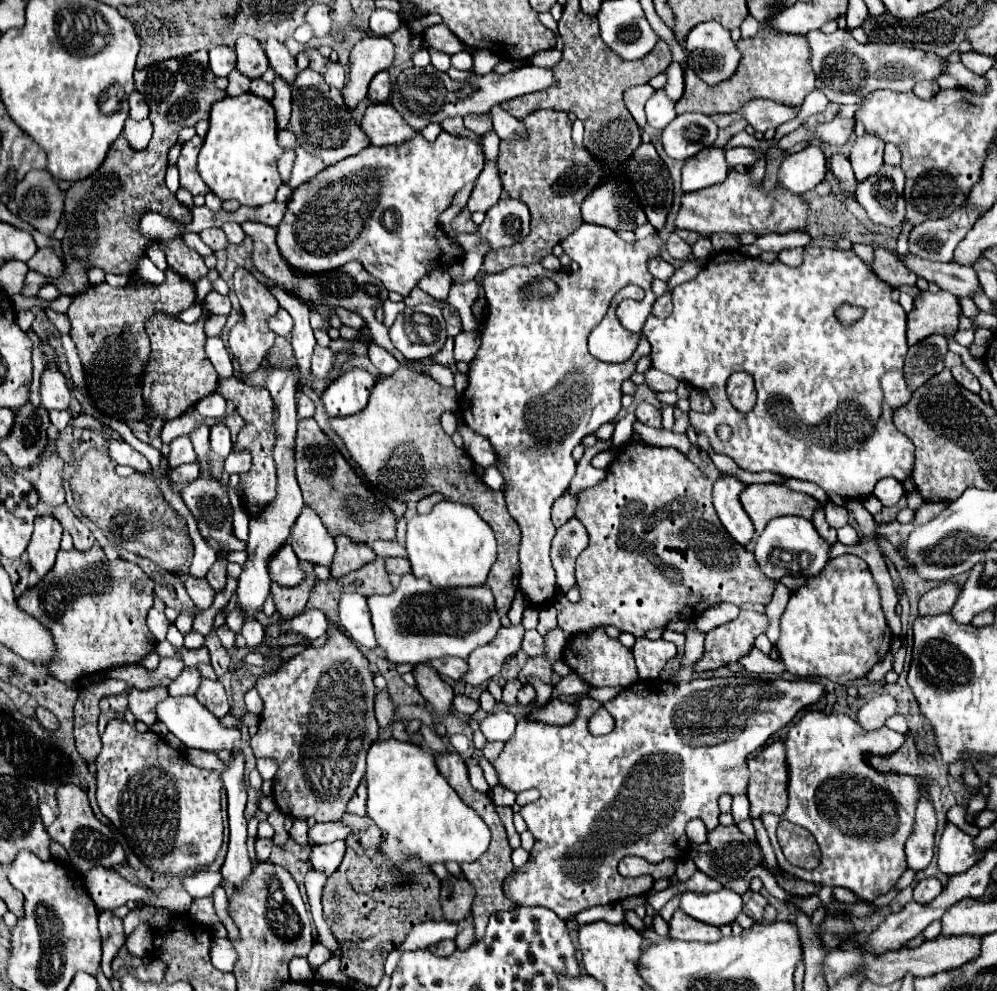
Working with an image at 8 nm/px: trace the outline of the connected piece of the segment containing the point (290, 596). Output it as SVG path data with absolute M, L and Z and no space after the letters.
M300 562L300 570L304 572L304 580L294 586L294 588L282 588L278 584L272 582L272 596L274 596L274 602L276 602L276 608L280 610L280 622L300 614L304 608L306 608L306 602L308 602L308 596L316 584L316 574L314 574L314 568L316 564L314 562Z

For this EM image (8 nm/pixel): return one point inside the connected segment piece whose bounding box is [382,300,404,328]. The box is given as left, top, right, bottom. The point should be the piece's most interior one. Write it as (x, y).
(391, 310)

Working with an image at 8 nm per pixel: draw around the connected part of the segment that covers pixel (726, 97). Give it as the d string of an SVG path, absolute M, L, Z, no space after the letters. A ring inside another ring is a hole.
M760 28L756 36L740 38L736 46L742 52L740 66L736 74L730 80L724 80L720 86L706 86L690 68L686 68L686 90L684 96L676 102L676 114L730 114L738 112L742 104L748 104L754 98L768 98L784 102L788 106L800 106L804 98L816 88L806 36L782 36L782 32L766 32L766 28Z

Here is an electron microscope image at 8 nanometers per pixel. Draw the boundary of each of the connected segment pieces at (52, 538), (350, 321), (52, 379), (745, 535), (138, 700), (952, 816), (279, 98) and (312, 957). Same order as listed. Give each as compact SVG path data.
M38 516L34 522L34 534L28 544L28 558L32 568L42 578L52 566L56 552L60 550L62 526L54 516Z
M338 308L336 314L338 314L338 318L340 318L340 322L344 326L350 326L350 328L356 328L356 330L360 330L364 326L364 320L358 314L354 314L354 312L346 312L344 308Z
M46 370L42 374L42 406L46 410L68 410L70 408L70 400L72 400L72 392L66 384L64 374L60 374L58 370Z
M722 474L714 482L714 508L718 512L718 518L722 520L724 528L730 532L730 536L746 546L754 536L754 526L748 514L744 512L738 496L744 490L744 482L740 482L736 476Z
M152 688L146 692L130 690L128 694L128 706L136 720L142 720L146 726L152 726L156 718L156 704L158 700L164 700L168 696L168 688Z
M956 804L950 812L948 812L948 822L952 822L952 824L956 824L960 830L963 830L967 834L970 834L973 837L978 836L980 833L980 829L973 824L966 822L966 806L962 806L962 804Z
M278 76L274 80L274 90L276 90L276 96L272 100L272 106L276 110L276 120L278 120L278 128L280 130L286 130L288 128L288 122L290 122L290 112L292 112L292 96L290 96L290 86Z
M316 942L314 946L312 946L312 950L308 952L308 962L312 964L312 966L320 966L320 964L324 964L326 960L330 958L330 952L328 952L328 948L326 946L322 946L320 942Z

